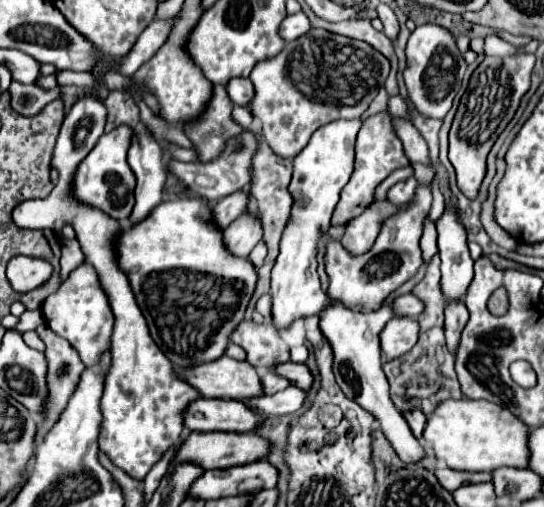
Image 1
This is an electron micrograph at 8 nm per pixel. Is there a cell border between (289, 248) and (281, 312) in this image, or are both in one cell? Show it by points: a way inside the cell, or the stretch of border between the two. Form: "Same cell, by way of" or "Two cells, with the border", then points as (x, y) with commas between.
Same cell, by way of (285, 280)

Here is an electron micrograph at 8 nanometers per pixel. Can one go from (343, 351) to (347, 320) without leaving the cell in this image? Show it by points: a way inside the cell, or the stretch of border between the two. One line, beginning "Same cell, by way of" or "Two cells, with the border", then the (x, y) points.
Same cell, by way of (347, 334)

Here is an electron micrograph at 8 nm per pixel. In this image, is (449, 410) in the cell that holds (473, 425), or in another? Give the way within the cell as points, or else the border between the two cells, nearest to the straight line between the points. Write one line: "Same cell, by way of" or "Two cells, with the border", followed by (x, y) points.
Same cell, by way of (470, 428)

